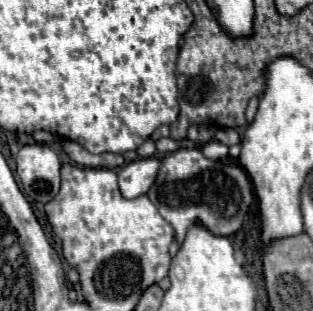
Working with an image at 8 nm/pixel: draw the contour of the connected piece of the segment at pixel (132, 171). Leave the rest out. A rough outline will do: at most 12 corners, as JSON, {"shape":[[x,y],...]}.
{"shape":[[138,158],[120,168],[122,196],[146,194],[156,178],[158,158]]}

